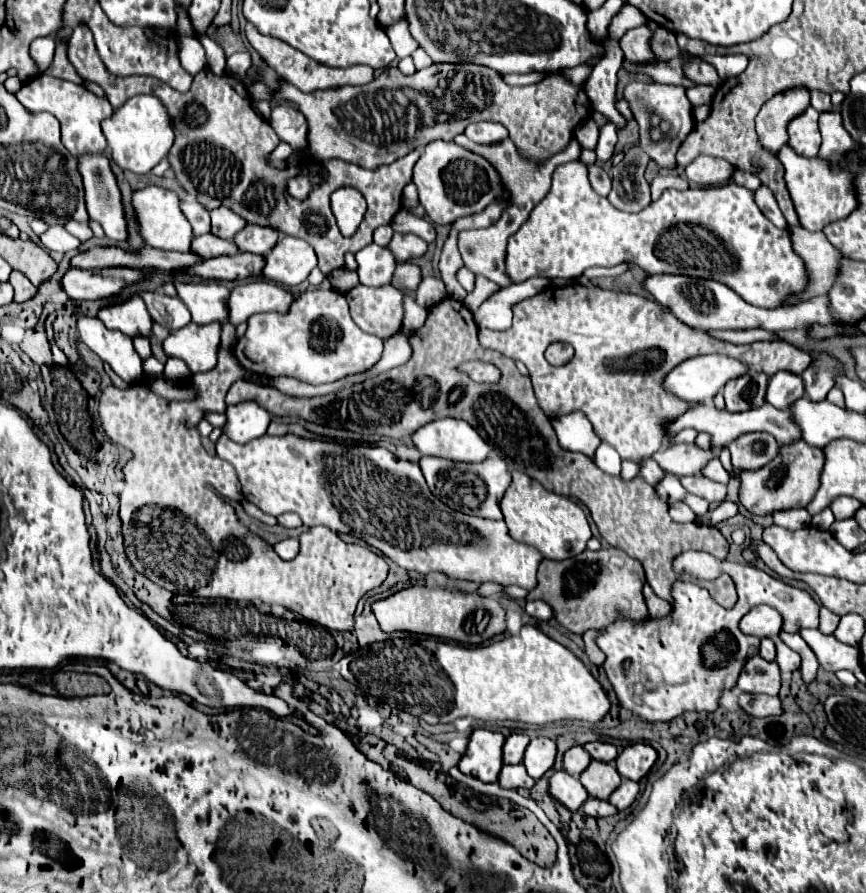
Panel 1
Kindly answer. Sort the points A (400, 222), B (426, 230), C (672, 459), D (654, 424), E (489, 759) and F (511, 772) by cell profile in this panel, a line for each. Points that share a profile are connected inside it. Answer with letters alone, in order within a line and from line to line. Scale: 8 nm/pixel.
A B
C
D
E
F

